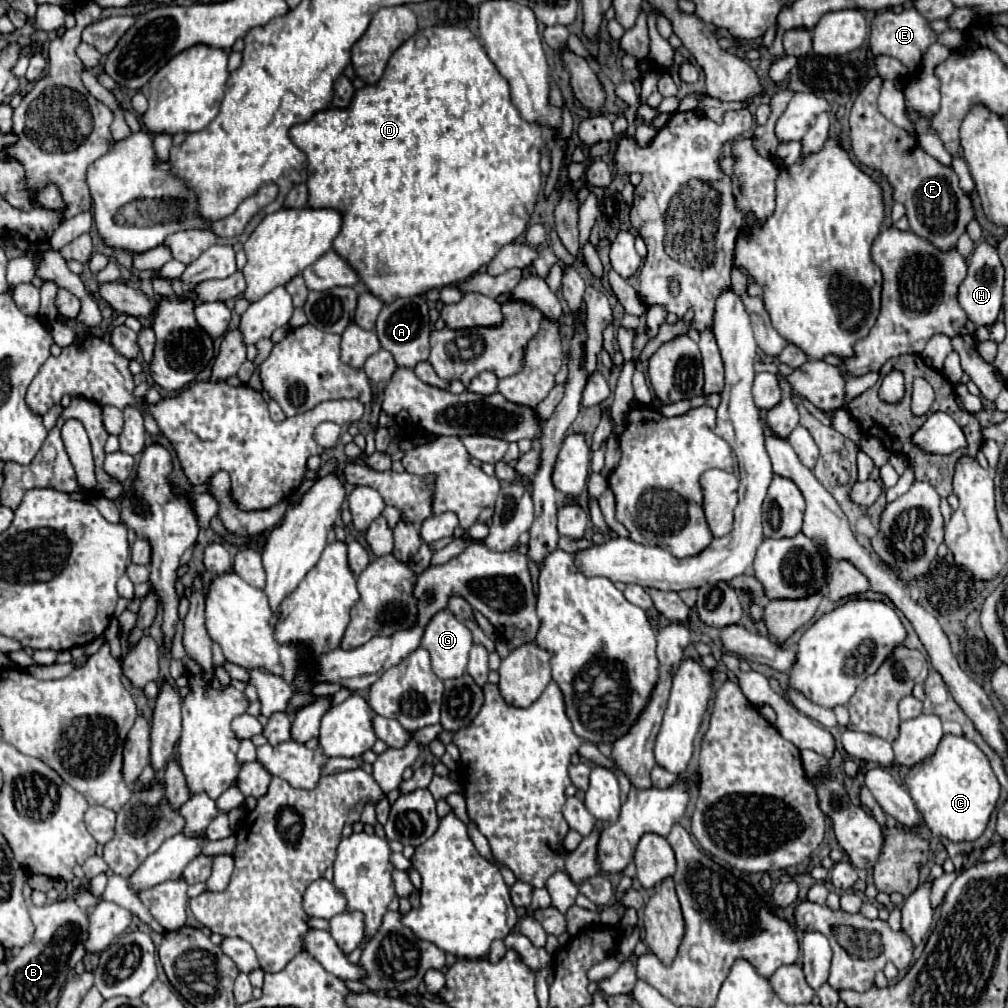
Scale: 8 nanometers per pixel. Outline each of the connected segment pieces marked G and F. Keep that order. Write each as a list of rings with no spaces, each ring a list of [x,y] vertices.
[[[441,610],[427,624],[421,646],[431,654],[431,666],[437,678],[449,680],[465,672],[473,640],[457,616],[449,610]]]
[[[875,76],[867,82],[867,86],[859,92],[859,96],[853,102],[851,114],[849,114],[849,136],[851,136],[851,148],[855,158],[865,164],[871,170],[879,170],[885,180],[889,182],[889,186],[893,188],[893,200],[901,202],[907,210],[907,218],[911,224],[911,230],[923,238],[927,238],[929,242],[933,242],[935,246],[939,246],[941,250],[949,250],[951,246],[957,244],[959,236],[965,232],[965,226],[973,220],[973,204],[971,198],[959,188],[959,178],[953,172],[953,168],[945,168],[941,166],[935,158],[931,158],[929,154],[925,154],[925,150],[919,146],[917,138],[911,136],[909,132],[905,132],[903,128],[897,128],[893,122],[889,122],[879,110],[877,110],[877,96],[881,92],[881,78]]]

